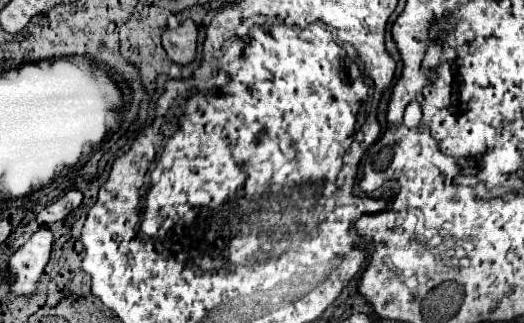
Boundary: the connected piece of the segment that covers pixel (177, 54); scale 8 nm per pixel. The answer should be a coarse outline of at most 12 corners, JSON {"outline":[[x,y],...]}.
{"outline":[[185,19],[161,41],[171,61],[195,59],[197,25]]}

